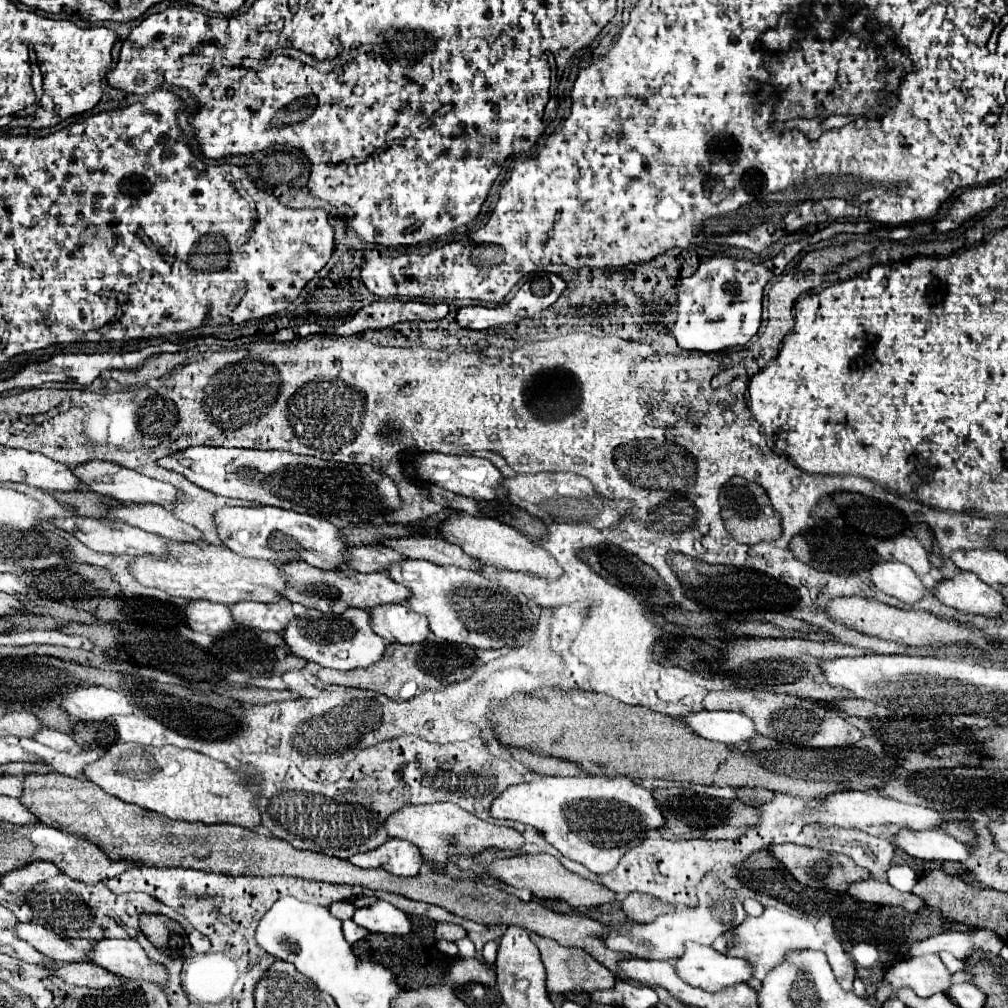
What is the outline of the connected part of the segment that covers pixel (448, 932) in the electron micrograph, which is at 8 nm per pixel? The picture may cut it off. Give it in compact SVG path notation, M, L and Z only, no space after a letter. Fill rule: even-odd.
M441 922L435 926L435 940L449 940L449 942L455 942L459 938L465 938L467 932L459 926L459 924L447 924L447 922Z

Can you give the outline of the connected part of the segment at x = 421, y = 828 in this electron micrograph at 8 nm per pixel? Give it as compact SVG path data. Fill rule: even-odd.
M439 802L439 804L419 804L419 806L403 806L403 810L393 812L385 820L385 830L389 838L407 840L419 848L423 862L433 862L433 866L441 866L441 862L449 862L451 856L467 856L473 858L489 848L497 850L519 850L525 844L525 838L507 826L495 826L483 822L457 804Z

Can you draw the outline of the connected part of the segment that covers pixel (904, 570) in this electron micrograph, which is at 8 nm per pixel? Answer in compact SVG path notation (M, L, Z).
M879 562L871 570L871 582L885 594L899 598L901 602L921 600L925 586L915 576L915 572L901 562Z

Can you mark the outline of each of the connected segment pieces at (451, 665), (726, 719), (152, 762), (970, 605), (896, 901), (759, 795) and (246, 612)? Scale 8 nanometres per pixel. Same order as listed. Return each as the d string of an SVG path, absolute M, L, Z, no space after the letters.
M425 640L413 646L403 646L403 644L389 644L385 648L385 654L381 662L375 662L373 666L367 668L357 668L357 670L329 670L329 668L319 668L317 678L325 684L337 684L337 686L351 686L351 688L365 688L373 690L379 694L385 694L389 698L399 698L399 690L407 682L415 682L417 690L441 690L457 680L465 680L473 674L475 666L475 652L469 646L461 644L447 644L445 642L435 642L435 640Z
M699 710L683 716L681 722L695 734L723 744L739 744L757 736L753 722L747 716L739 716L737 712Z
M117 744L111 746L97 762L83 768L87 780L145 810L159 812L171 820L203 822L203 824L237 824L255 830L261 822L259 810L253 802L253 790L239 782L239 776L227 764L207 758L193 750L175 746L143 746Z
M959 572L949 580L943 578L933 588L933 594L943 604L971 614L991 616L1005 608L1003 596L995 588L981 582L973 572Z
M875 878L849 884L847 894L853 896L855 900L859 900L859 902L901 906L901 908L905 908L905 910L909 910L909 912L915 912L915 910L919 910L919 908L923 906L923 900L917 898L915 894L899 892L899 890L895 890L889 882L881 882L881 880L875 880Z
M739 788L737 790L737 798L745 804L763 804L763 802L769 802L773 798L773 794L769 790L763 790L763 788Z
M285 600L271 602L271 604L237 602L231 606L231 614L233 614L235 622L239 622L243 626L271 630L271 632L281 632L287 626L287 622L295 616L291 612L291 604Z

